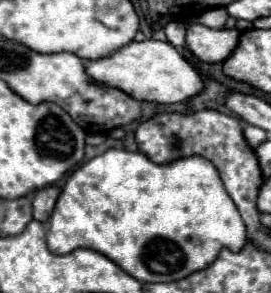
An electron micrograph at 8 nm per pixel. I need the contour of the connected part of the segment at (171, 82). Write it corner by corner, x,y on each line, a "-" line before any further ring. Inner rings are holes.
147,39
141,43
131,41
127,47
119,49
109,57
97,61
85,61
85,69
95,83
117,87
137,101
171,105
195,97
203,91
203,81
199,79
199,73
189,65
189,61
171,43
155,39

